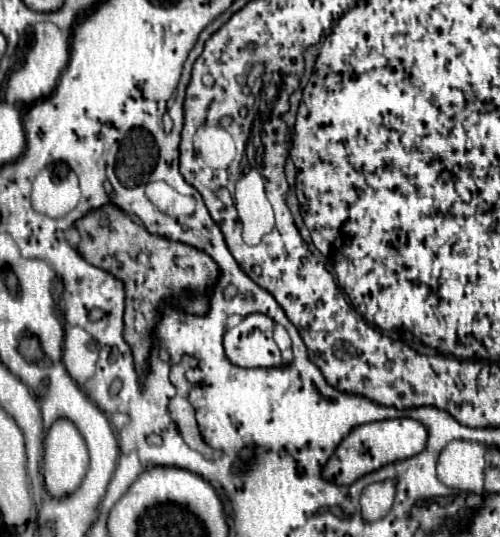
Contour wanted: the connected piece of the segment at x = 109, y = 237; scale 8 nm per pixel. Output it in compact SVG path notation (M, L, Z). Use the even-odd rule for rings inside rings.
M112 203L102 209L90 211L86 217L78 219L76 229L82 235L82 241L78 245L80 255L88 263L106 269L124 281L124 339L132 347L136 369L146 371L146 359L152 349L152 327L158 323L158 303L164 299L174 299L186 311L206 313L208 299L202 291L216 281L218 265L200 249L148 233L142 225L136 225L126 213L122 213ZM102 217L106 217L106 225L102 223ZM186 291L190 291L192 297L186 297Z

